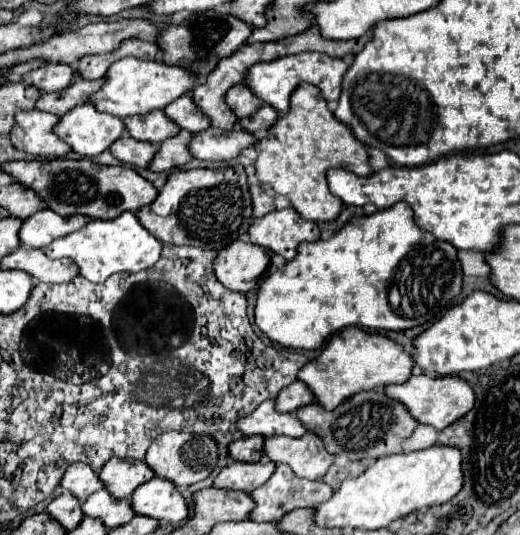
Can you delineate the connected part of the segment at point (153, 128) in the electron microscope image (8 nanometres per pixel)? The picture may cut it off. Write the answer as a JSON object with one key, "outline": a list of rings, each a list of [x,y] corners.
{"outline":[[[154,110],[154,112],[144,114],[144,116],[126,116],[124,122],[126,122],[126,130],[132,138],[146,140],[152,144],[160,144],[166,140],[166,138],[160,138],[156,134],[176,136],[180,132],[180,126],[174,124],[172,120],[168,120],[162,110]]]}

